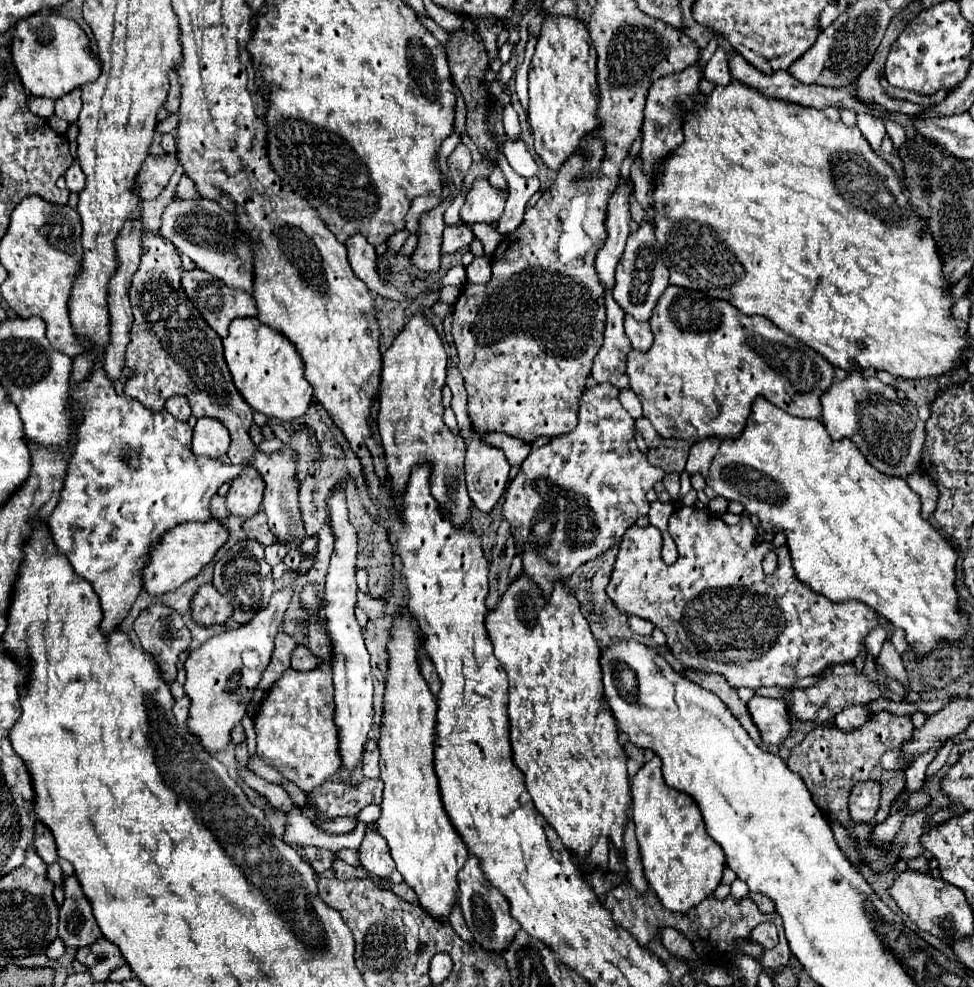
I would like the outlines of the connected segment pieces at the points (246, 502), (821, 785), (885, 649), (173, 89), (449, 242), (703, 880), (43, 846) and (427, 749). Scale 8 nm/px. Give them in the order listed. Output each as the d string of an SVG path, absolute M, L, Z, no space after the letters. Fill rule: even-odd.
M244 468L226 494L226 508L232 516L254 518L262 504L264 480L254 468Z
M876 712L872 720L868 720L862 728L854 732L842 732L836 726L816 726L806 734L806 738L790 752L788 768L804 780L808 786L814 802L830 816L830 820L840 820L848 830L860 840L862 846L866 846L866 838L874 824L882 822L888 816L890 804L896 798L898 792L904 788L904 774L900 772L886 772L880 768L878 760L888 748L902 746L904 740L910 738L914 726L910 722L910 716L896 716L892 712ZM860 780L880 780L882 782L882 804L880 810L868 826L854 826L848 816L848 794L852 786Z
M886 640L884 646L882 646L882 652L880 656L874 660L876 668L886 676L886 678L892 678L892 680L900 680L907 689L907 692L910 692L910 687L908 684L907 672L902 666L902 660L900 660L900 654L894 650L892 642Z
M170 72L170 94L168 94L168 100L164 104L164 108L174 114L178 112L178 106L180 106L180 82L178 82L178 74L176 72Z
M446 226L442 236L442 254L452 254L460 248L466 248L472 242L474 234L470 226Z
M658 756L646 762L632 780L632 820L636 824L644 876L668 910L690 910L720 886L726 866L724 850L706 834L694 798L670 788L662 780L662 760Z
M36 822L34 846L36 846L38 856L40 856L46 864L52 864L52 862L56 862L56 860L58 860L56 842L54 842L54 838L52 838L52 832L50 832L42 822Z
M396 618L388 642L390 668L386 674L384 718L380 736L380 778L384 782L382 814L376 830L388 840L396 870L412 886L420 906L438 922L448 924L448 910L458 904L458 870L468 860L468 846L452 826L440 798L434 774L436 748L436 698L420 676L416 644L420 630L414 620Z

